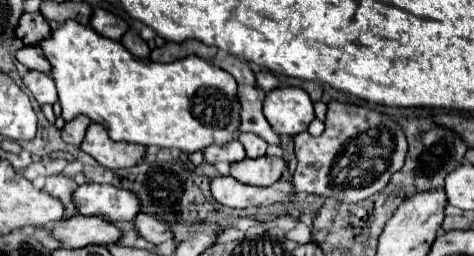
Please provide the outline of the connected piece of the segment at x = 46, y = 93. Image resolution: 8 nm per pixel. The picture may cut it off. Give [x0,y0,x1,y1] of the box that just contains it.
[23,71,57,105]

